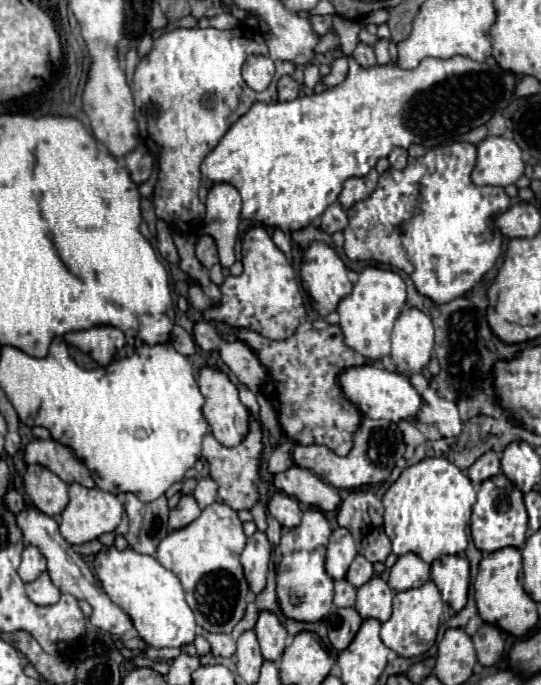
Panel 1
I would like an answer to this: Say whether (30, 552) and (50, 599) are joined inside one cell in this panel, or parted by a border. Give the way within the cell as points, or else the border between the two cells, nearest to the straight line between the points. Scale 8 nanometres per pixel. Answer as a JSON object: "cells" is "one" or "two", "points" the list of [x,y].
{"cells":"two","points":[[26,584],[30,581],[34,581],[34,579],[37,579],[44,571],[47,570]]}

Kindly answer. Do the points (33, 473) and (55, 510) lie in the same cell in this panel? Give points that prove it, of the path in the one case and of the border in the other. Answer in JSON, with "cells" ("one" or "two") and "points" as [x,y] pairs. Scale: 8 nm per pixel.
{"cells":"one","points":[[47,508]]}

